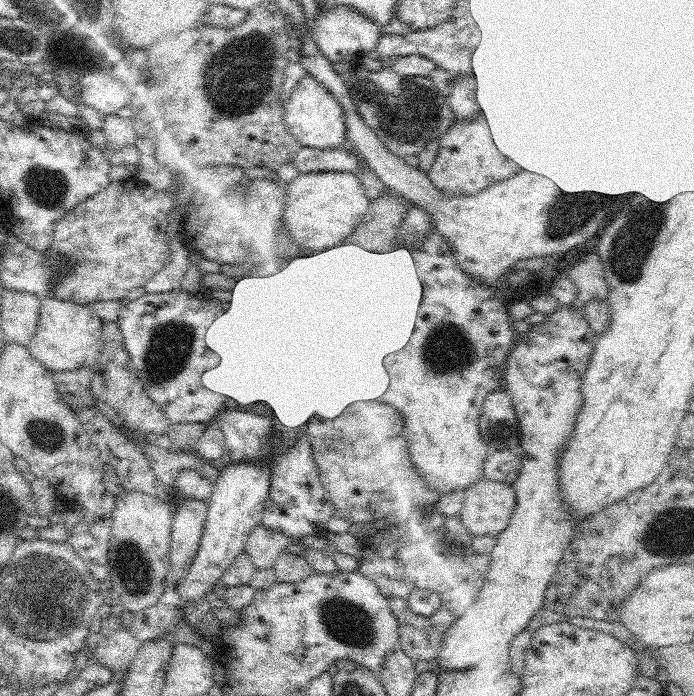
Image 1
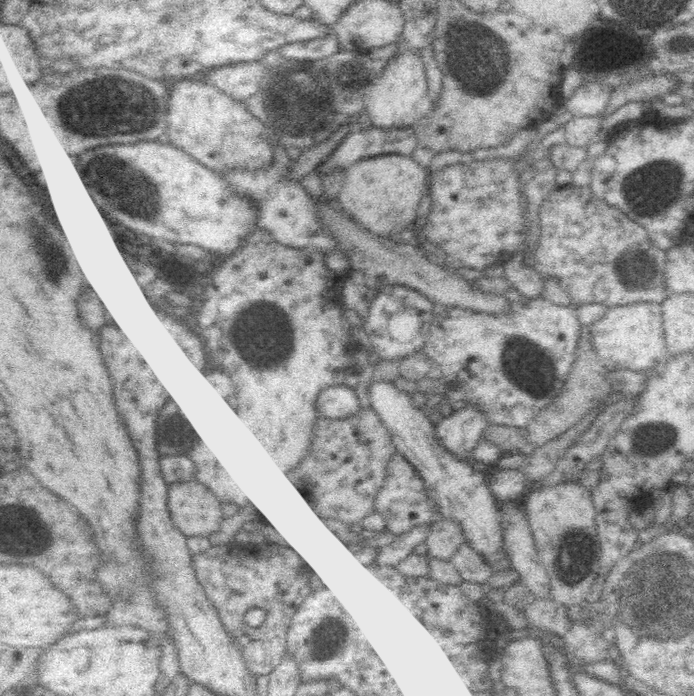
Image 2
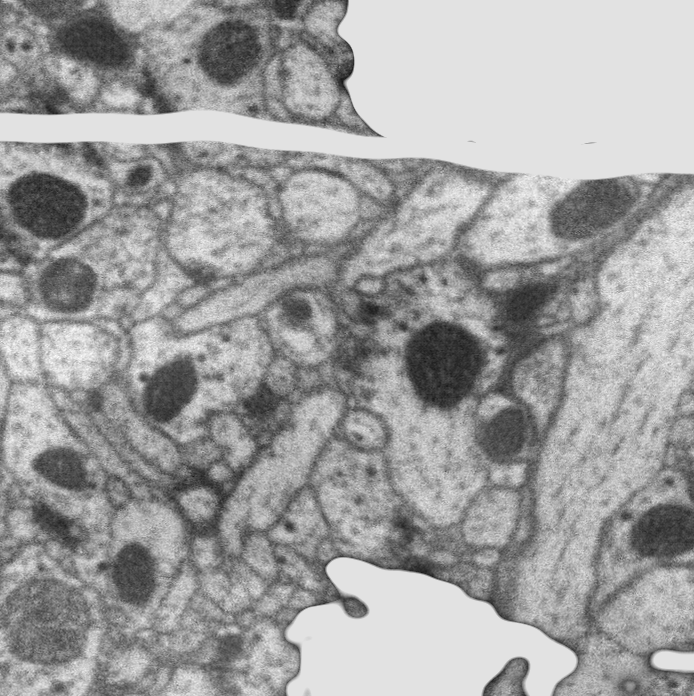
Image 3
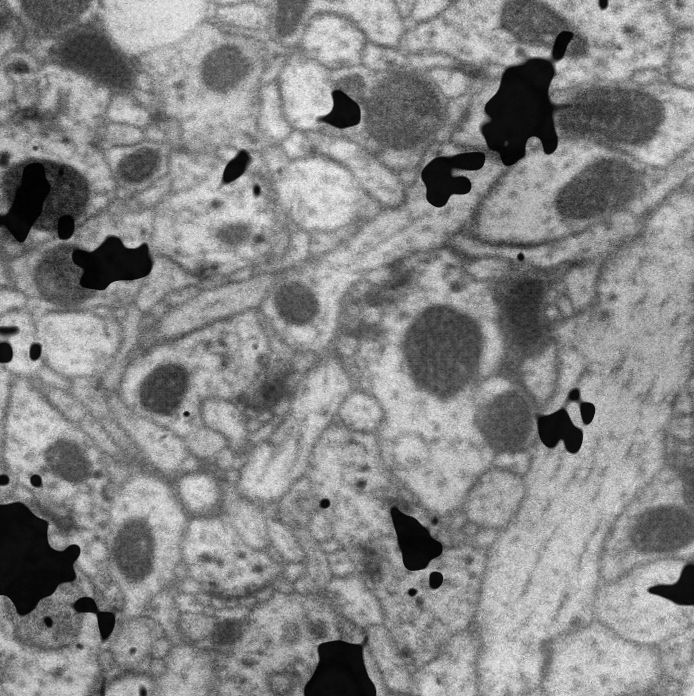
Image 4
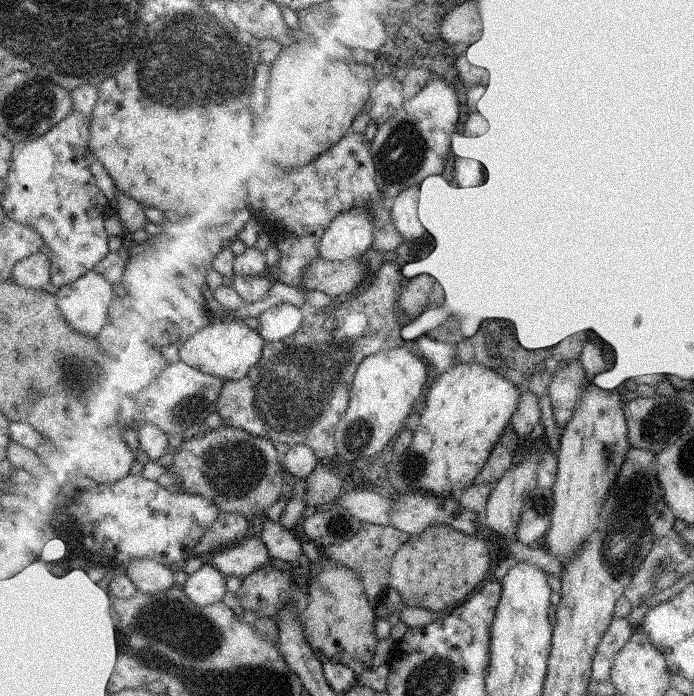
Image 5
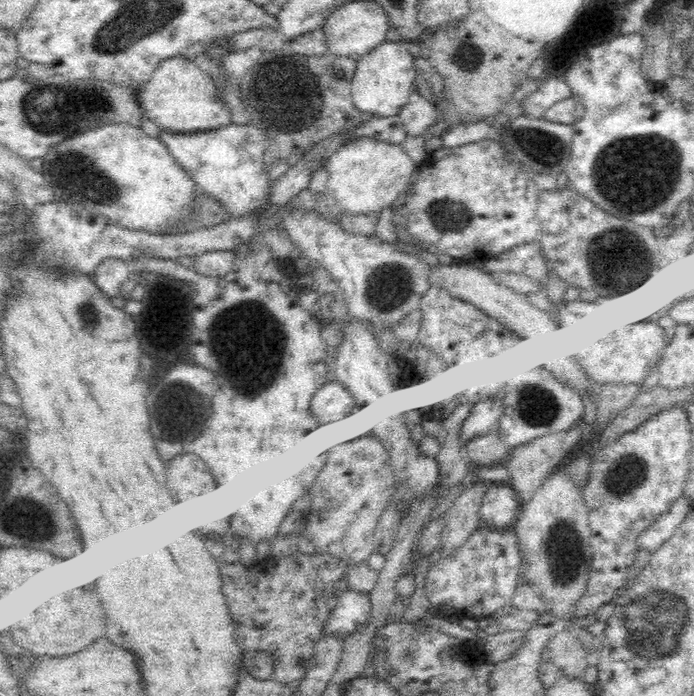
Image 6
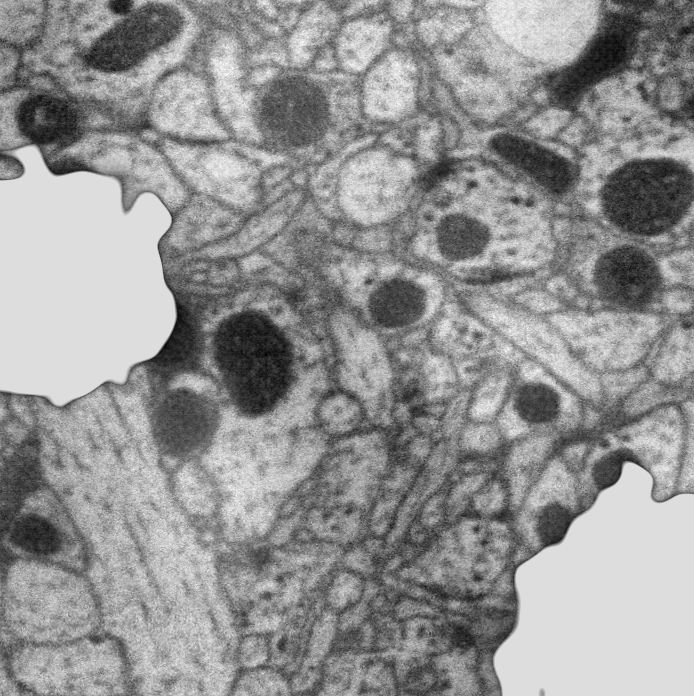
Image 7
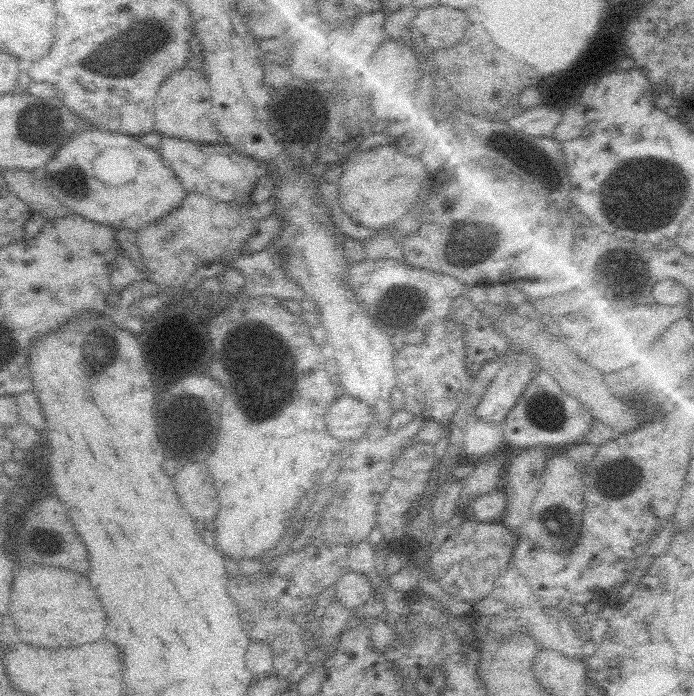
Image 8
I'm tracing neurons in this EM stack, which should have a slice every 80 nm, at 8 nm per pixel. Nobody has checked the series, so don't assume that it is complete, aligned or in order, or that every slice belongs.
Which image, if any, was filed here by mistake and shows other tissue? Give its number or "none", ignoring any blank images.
5

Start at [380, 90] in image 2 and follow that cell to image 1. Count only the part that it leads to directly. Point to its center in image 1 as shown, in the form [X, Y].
[315, 119]

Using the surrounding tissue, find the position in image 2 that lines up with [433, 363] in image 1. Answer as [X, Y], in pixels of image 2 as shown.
[278, 347]

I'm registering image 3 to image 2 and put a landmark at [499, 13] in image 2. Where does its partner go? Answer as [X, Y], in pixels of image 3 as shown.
[209, 5]

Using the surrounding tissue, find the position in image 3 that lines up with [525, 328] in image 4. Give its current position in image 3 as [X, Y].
[525, 340]

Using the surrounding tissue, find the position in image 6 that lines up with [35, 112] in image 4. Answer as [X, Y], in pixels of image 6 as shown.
[644, 83]

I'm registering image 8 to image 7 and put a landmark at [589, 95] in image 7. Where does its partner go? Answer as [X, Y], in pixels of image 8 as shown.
[585, 91]

